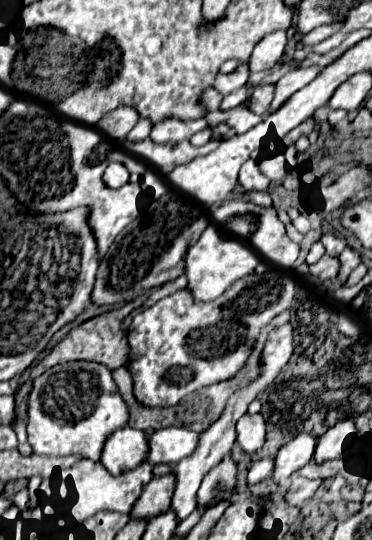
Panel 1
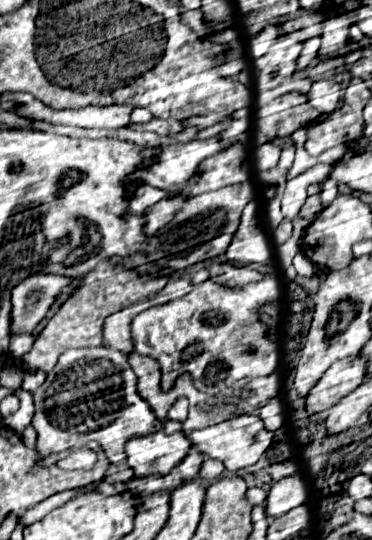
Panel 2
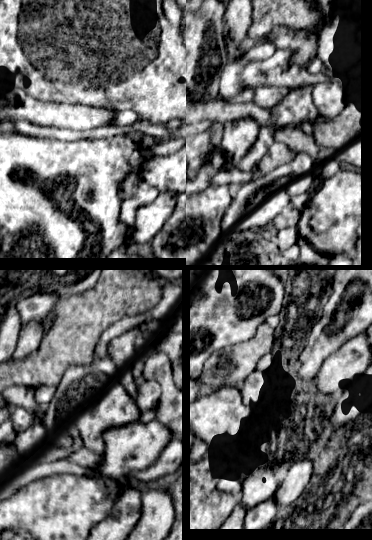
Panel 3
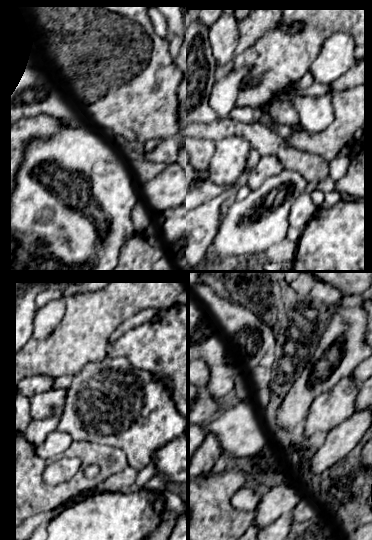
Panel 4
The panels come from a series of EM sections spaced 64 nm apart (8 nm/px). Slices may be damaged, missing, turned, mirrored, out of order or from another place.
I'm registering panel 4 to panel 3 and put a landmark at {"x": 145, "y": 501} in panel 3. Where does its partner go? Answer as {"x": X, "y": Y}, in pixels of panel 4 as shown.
{"x": 180, "y": 514}

